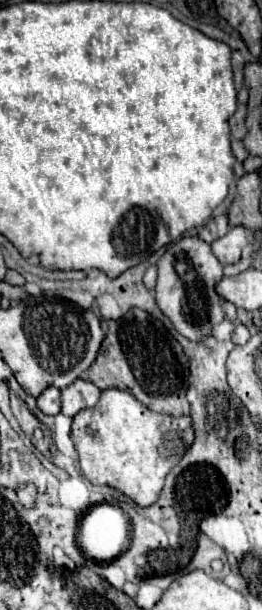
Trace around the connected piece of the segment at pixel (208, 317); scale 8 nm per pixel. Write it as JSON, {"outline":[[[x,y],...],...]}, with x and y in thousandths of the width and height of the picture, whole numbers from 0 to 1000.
{"outline":[[[695,389],[641,402],[634,415],[603,425],[595,497],[611,510],[664,530],[664,536],[718,556],[763,559],[809,546],[809,536],[855,526],[847,487],[817,480],[817,461],[847,454],[847,434],[817,421],[802,402],[763,389]]]}

